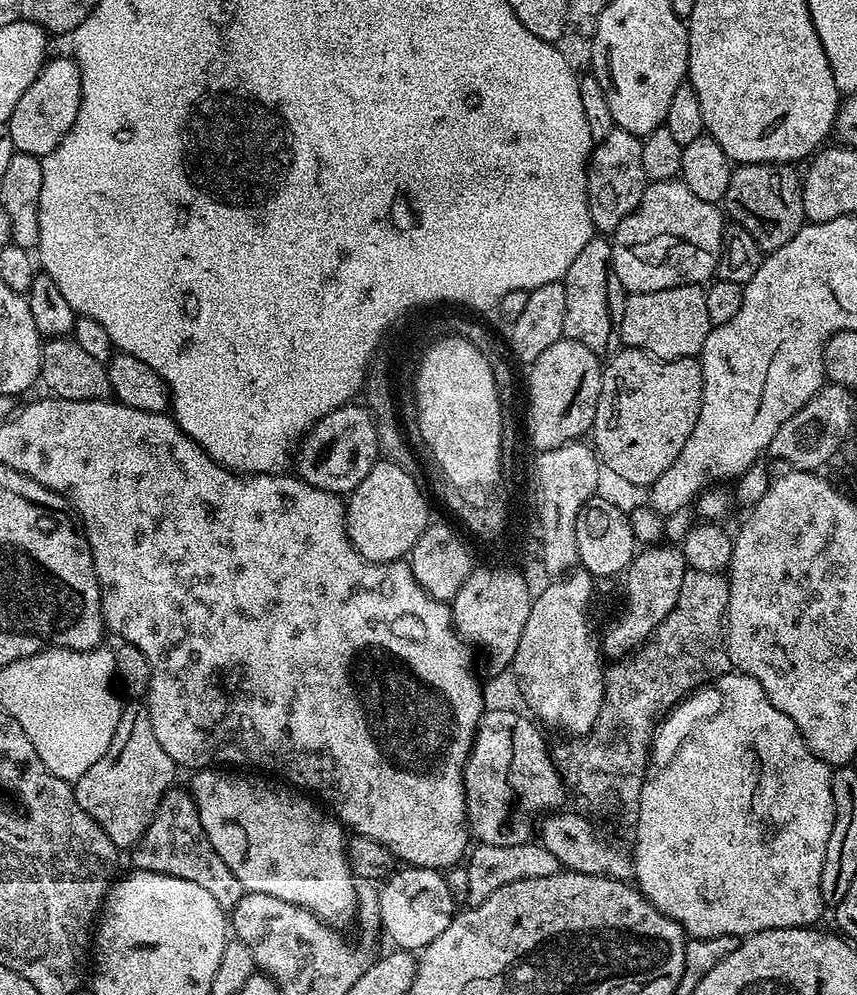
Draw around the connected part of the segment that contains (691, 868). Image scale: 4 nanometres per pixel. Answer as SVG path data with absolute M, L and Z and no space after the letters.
M726 674L715 681L714 692L718 697L718 707L713 711L713 716L709 720L704 720L680 745L676 748L676 753L665 762L661 768L653 767L648 775L644 777L644 785L640 791L640 805L636 811L636 819L634 827L636 827L636 848L631 849L632 854L632 872L634 875L634 884L643 896L662 914L666 914L674 922L678 922L684 928L685 933L692 938L714 938L718 934L730 934L731 936L753 936L756 932L762 930L770 930L771 928L807 928L817 923L816 919L820 916L820 911L825 911L826 905L822 902L822 890L820 883L822 882L822 858L826 858L826 842L830 842L830 830L834 830L834 794L830 790L830 782L832 781L832 768L825 764L823 760L818 759L815 754L808 748L808 744L802 738L802 734L798 730L798 726L794 726L794 722L790 718L786 718L786 714L782 714L782 710L778 710L778 706L774 706L774 702L770 702L770 698L766 698L766 690L762 690L762 686L758 681L746 682L750 684L750 692L746 690L746 696L740 688L740 718L730 718L730 714L726 710Z

